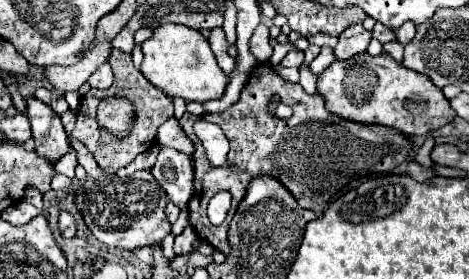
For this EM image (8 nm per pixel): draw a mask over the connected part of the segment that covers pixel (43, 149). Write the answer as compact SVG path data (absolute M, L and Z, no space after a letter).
M37 98L27 100L27 118L33 128L35 152L51 162L57 162L69 152L69 140L63 130L61 118Z

